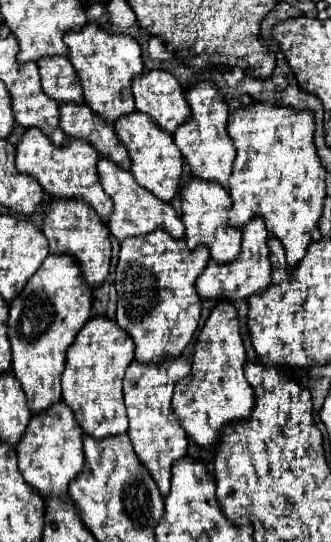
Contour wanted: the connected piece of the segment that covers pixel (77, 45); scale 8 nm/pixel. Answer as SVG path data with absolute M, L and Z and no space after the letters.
M88 24L82 32L68 32L66 46L70 48L70 62L80 78L86 104L104 120L114 124L118 118L132 114L134 96L132 96L132 80L142 74L142 50L140 44L132 36L124 34L108 34L96 28L96 24Z

